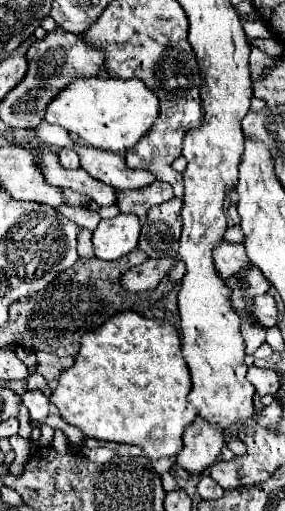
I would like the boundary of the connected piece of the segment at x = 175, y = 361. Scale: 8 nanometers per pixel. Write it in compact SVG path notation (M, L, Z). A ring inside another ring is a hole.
M123 311L103 323L97 331L83 335L81 341L73 367L59 375L57 387L49 397L49 401L59 409L63 421L77 427L85 437L137 445L149 459L175 457L183 447L181 435L185 425L193 423L197 417L197 409L187 401L191 377L181 355L177 329L169 323L147 319L135 311Z

